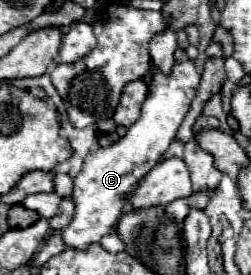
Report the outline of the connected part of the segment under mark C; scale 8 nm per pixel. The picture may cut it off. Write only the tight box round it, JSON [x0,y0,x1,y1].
[61,60,201,250]

